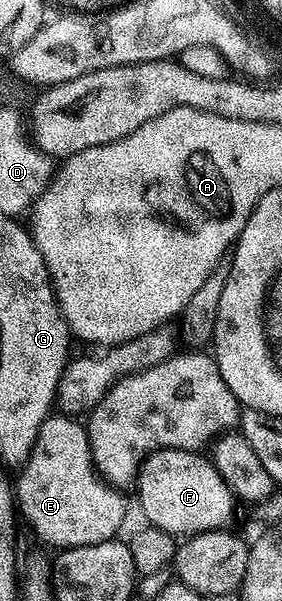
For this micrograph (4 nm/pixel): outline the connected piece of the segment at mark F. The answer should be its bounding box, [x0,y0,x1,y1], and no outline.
[136,448,236,538]

